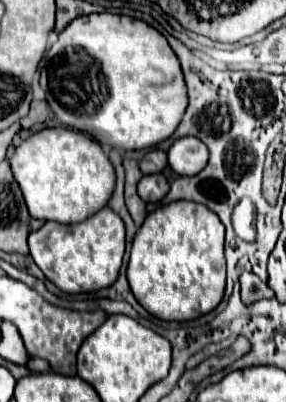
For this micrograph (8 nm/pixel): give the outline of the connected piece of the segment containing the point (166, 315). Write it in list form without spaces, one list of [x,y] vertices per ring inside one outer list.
[[[177,200],[153,210],[145,218],[143,226],[137,230],[127,266],[127,280],[137,302],[149,314],[167,322],[187,322],[215,310],[225,292],[223,240],[225,240],[225,226],[219,222],[219,216],[207,210],[207,206],[203,204]]]

